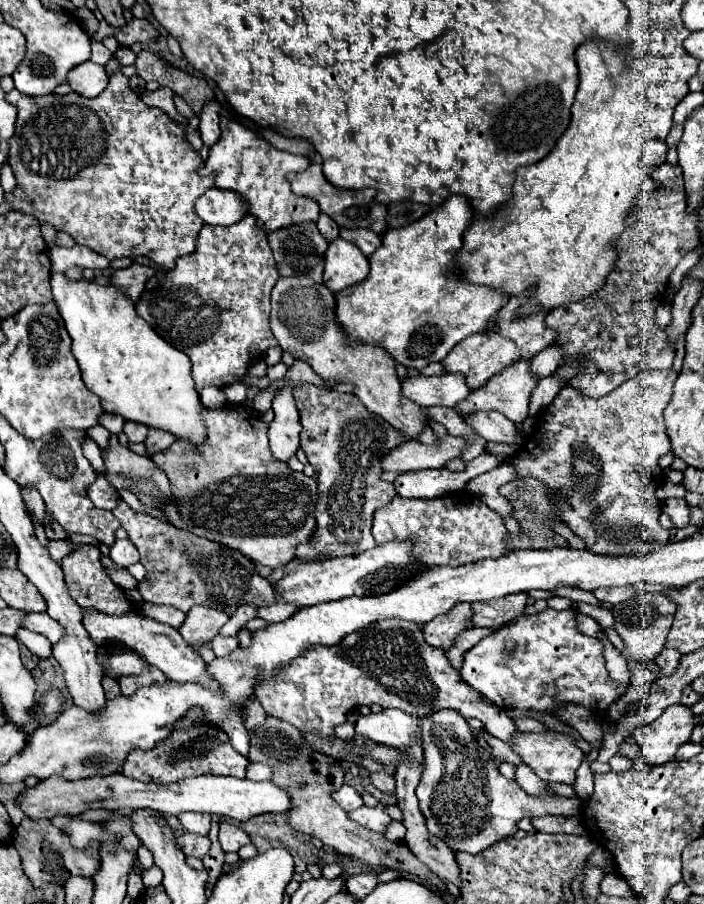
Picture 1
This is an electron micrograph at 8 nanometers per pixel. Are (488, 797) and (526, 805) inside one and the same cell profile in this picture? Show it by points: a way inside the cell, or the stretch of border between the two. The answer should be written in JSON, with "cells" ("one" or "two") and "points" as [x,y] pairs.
{"cells":"one","points":[[508,802]]}

